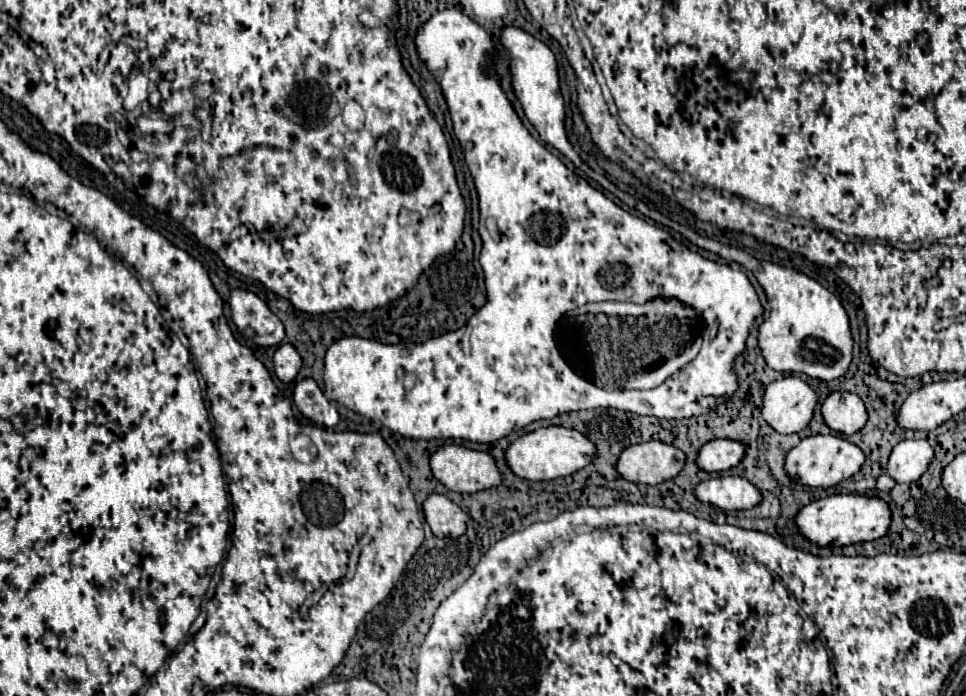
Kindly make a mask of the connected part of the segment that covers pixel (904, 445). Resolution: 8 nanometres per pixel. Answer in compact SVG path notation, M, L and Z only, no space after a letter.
M925 439L901 441L893 447L889 457L889 475L897 483L917 481L933 461L933 447Z

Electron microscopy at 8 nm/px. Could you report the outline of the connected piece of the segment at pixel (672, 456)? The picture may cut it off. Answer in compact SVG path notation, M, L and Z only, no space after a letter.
M647 441L627 447L619 461L617 471L623 479L645 485L659 485L681 473L685 453L661 441Z

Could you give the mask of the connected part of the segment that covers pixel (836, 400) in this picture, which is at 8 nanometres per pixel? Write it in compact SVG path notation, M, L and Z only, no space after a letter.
M847 391L831 393L825 399L821 413L825 423L833 431L845 435L857 433L867 423L867 409L857 393L847 393Z

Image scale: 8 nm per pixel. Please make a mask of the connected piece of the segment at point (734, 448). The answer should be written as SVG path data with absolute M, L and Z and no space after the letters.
M713 439L699 451L697 465L709 473L727 471L745 457L745 445L733 439Z

